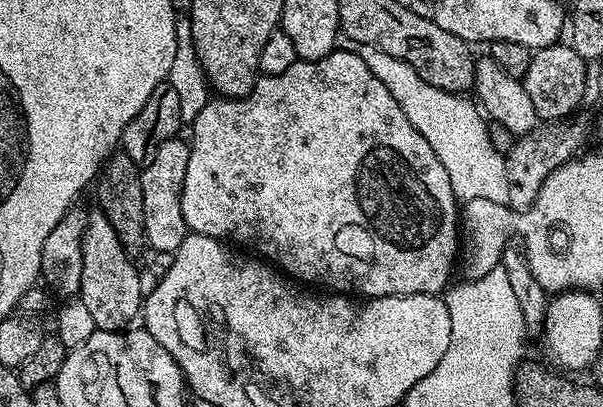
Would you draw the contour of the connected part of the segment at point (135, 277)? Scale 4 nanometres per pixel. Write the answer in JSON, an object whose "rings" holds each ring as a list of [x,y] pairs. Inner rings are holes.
{"rings":[[[93,211],[88,215],[86,233],[82,237],[82,285],[78,299],[94,317],[96,330],[122,331],[142,311],[140,275],[136,272],[135,265],[128,260],[129,252],[122,245],[118,233],[114,233],[103,211]]]}

